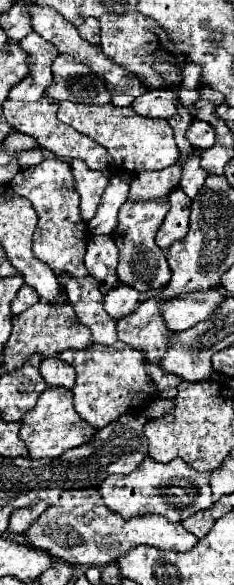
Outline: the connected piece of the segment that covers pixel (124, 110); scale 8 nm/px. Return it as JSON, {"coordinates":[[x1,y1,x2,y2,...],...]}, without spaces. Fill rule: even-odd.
{"coordinates":[[59,101,57,117,65,125,71,125,79,133,103,145,109,151,109,155,115,159,115,165,131,175,143,171,161,171,179,159,179,149,169,123,165,119,145,119,137,115,131,107,113,107,111,103,85,105,85,103]]}

